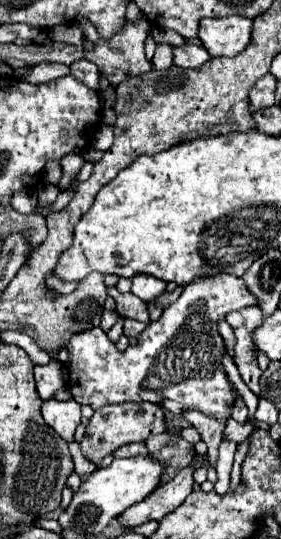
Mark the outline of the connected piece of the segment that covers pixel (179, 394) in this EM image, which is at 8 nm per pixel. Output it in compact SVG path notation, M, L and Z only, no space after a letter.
M198 276L194 278L182 292L182 296L168 306L158 322L150 322L146 330L138 336L136 346L128 346L126 352L118 352L116 344L112 344L102 328L92 328L78 332L68 342L68 372L70 372L70 394L78 404L88 404L94 410L106 404L122 404L122 402L160 402L162 398L172 398L176 402L194 406L204 416L228 422L232 418L232 404L234 404L234 388L224 370L222 356L224 356L224 340L218 334L218 322L226 318L228 312L252 306L256 298L244 288L244 280L238 276Z

